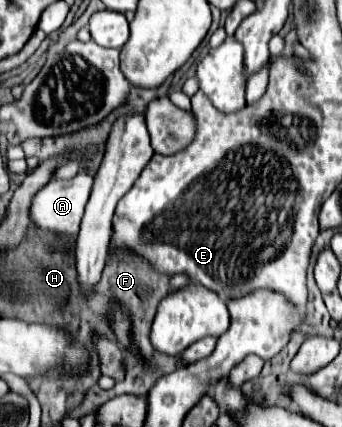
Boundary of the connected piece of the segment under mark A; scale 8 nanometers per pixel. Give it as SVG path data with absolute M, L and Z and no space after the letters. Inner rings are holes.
M79 171L73 179L53 179L47 187L43 187L35 195L33 205L31 205L31 221L37 227L53 231L53 233L77 235L87 199L91 195L91 187L93 187L93 175L89 175L85 171Z

